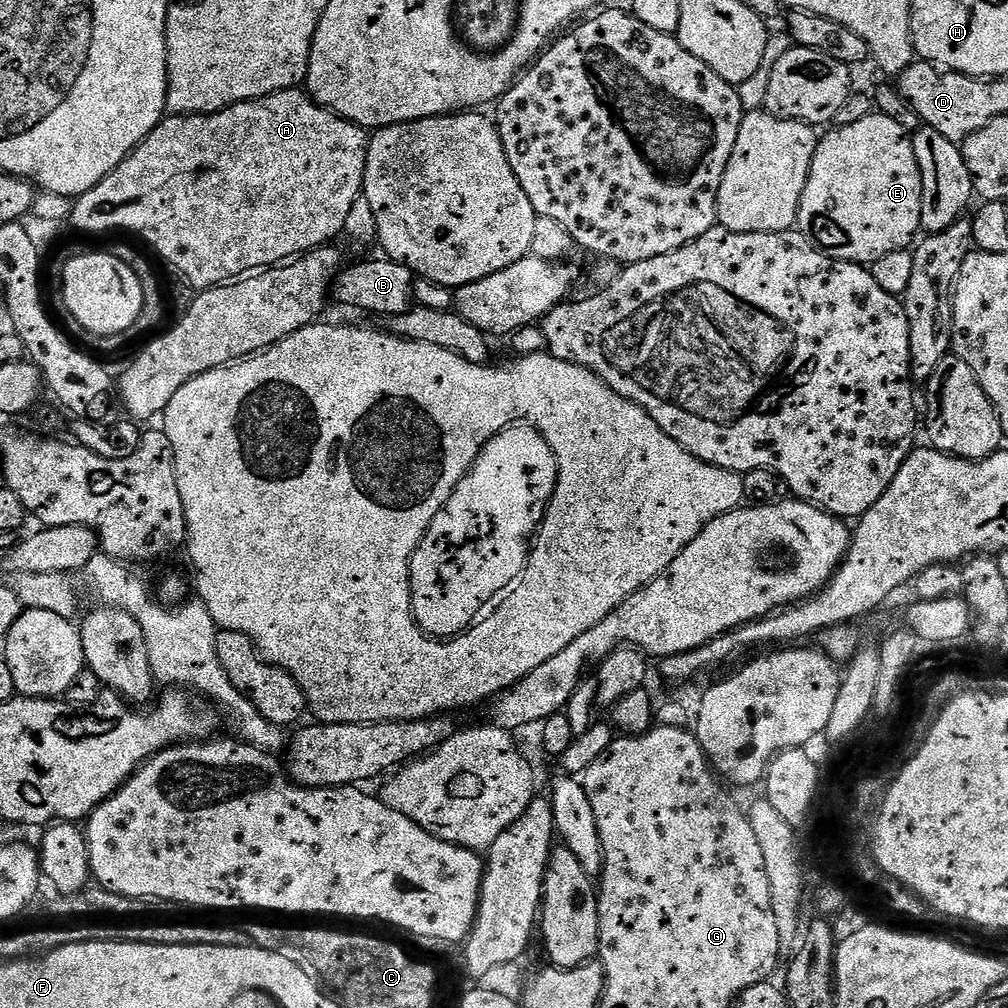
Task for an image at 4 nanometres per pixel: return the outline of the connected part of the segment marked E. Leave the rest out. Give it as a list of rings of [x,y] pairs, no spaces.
[[[879,114],[862,118],[862,122],[853,122],[851,126],[833,127],[828,131],[832,132],[819,137],[812,159],[800,203],[799,231],[830,258],[851,264],[871,266],[878,258],[894,254],[894,250],[908,248],[917,239],[916,232],[921,231],[922,218],[922,174],[910,132],[894,117]]]

